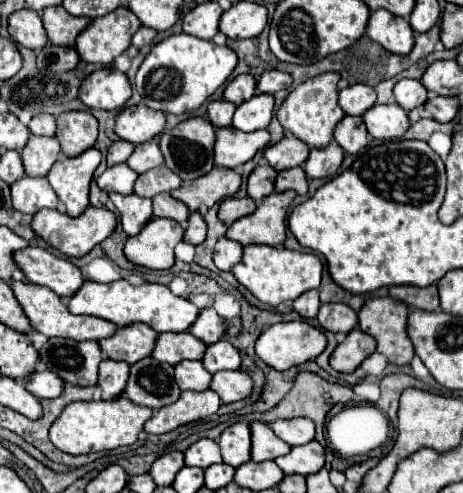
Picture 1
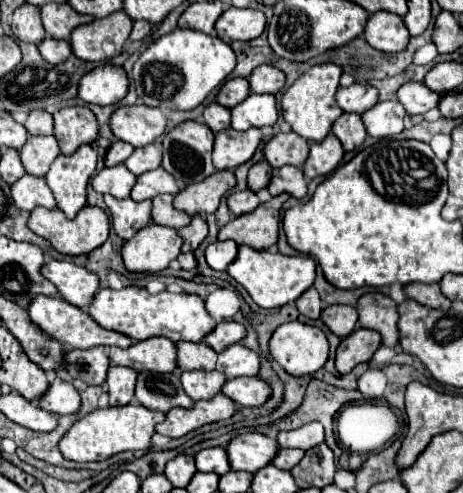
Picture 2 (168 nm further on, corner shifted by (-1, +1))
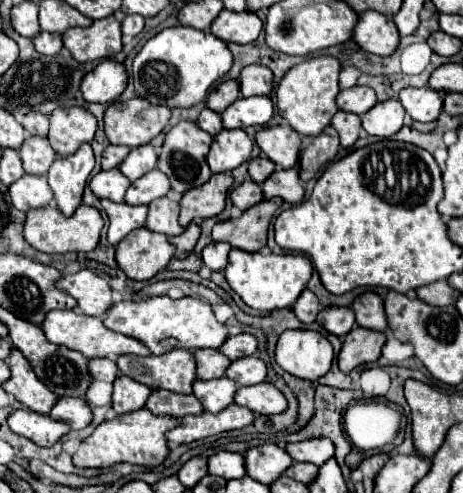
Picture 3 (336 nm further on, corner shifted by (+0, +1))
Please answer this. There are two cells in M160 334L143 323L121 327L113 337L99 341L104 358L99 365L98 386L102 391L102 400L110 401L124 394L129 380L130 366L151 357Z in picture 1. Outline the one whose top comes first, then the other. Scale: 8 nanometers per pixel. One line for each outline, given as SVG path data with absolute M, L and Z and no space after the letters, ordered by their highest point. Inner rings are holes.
M143 323L121 327L113 337L99 341L104 357L129 366L151 357L160 334Z
M104 357L98 370L98 386L102 391L102 400L110 401L124 394L130 375L128 363Z

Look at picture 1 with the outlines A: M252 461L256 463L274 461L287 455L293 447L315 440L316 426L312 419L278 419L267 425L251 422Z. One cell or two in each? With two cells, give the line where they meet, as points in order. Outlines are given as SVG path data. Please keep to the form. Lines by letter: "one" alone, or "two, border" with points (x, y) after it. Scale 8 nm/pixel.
A: two, border (270, 426), (273, 433), (291, 448)

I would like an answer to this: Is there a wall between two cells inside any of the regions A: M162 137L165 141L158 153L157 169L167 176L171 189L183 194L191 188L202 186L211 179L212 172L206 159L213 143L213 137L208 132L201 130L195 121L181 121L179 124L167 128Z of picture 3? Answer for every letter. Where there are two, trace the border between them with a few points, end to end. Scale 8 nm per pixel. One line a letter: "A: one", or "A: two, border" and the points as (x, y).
A: one

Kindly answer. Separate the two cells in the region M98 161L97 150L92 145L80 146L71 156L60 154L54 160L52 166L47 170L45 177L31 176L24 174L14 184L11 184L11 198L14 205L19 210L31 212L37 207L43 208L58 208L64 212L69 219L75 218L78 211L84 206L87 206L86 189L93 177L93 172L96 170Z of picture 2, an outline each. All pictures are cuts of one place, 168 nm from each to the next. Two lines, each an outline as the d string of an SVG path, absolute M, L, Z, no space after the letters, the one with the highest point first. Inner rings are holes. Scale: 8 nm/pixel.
M92 145L80 146L71 156L60 154L47 170L46 183L56 199L57 208L69 219L87 206L86 189L96 170L97 150Z
M28 173L11 184L11 198L19 210L27 212L37 207L49 209L57 207L56 199L45 177L31 176Z

